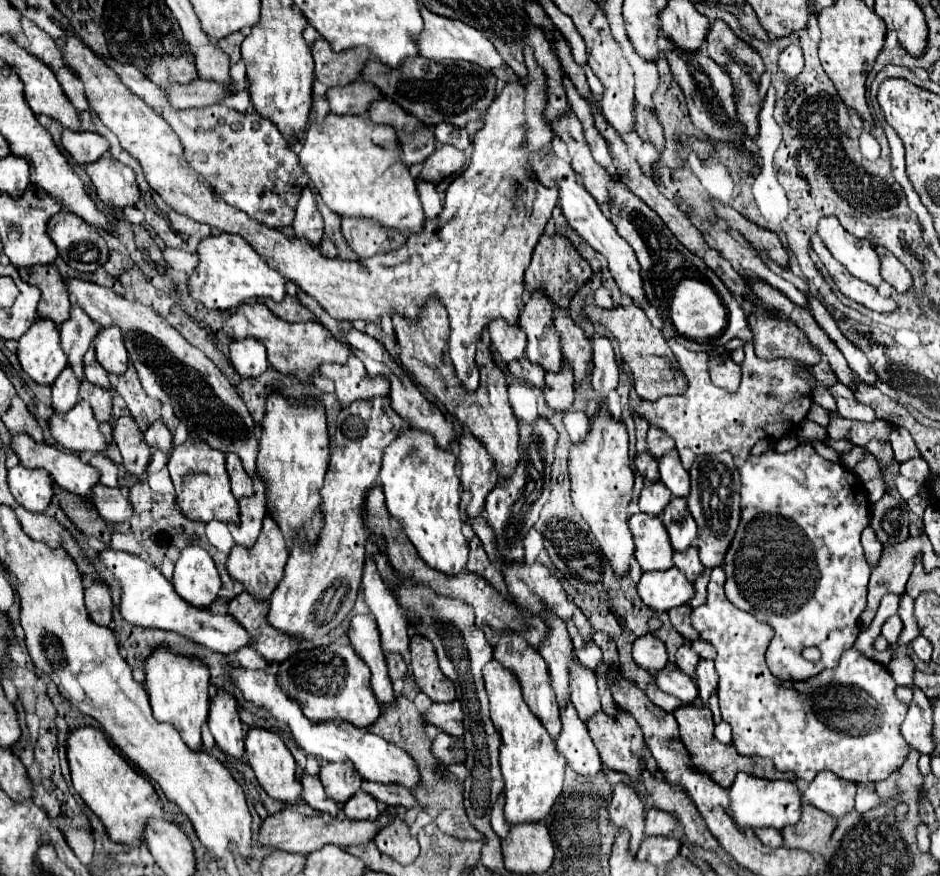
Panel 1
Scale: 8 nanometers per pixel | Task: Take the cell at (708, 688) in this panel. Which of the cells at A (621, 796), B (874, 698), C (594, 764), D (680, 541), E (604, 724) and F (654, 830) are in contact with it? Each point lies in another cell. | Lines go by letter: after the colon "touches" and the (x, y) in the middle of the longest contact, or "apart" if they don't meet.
A: apart
B: touches (717, 674)
C: apart
D: apart
E: apart
F: apart

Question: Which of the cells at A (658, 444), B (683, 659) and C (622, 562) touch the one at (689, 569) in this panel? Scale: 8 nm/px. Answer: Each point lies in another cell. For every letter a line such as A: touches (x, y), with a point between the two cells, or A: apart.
A: apart
B: apart
C: apart

